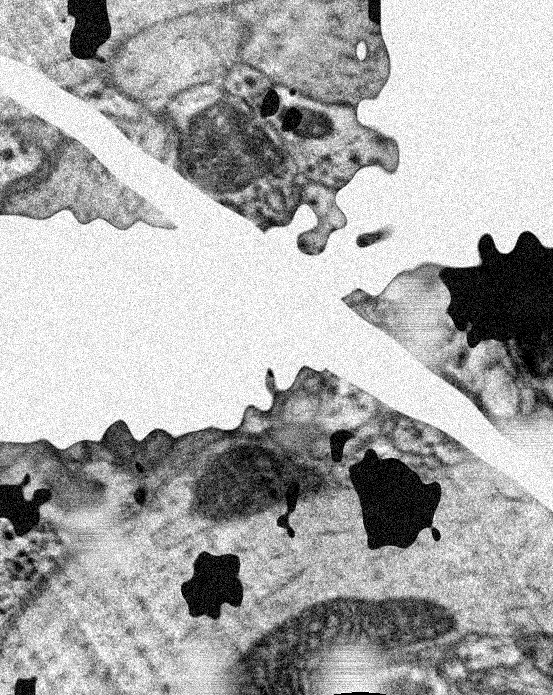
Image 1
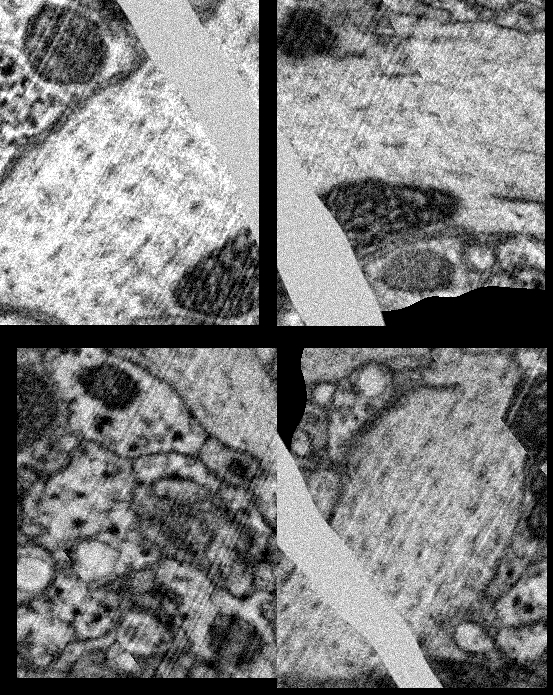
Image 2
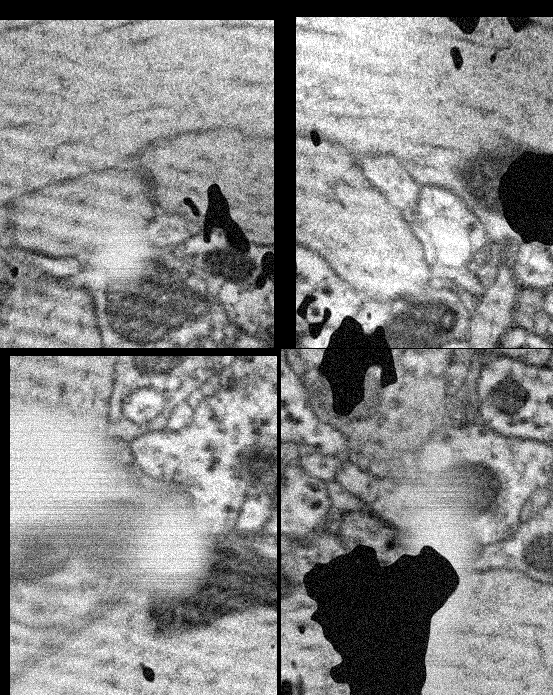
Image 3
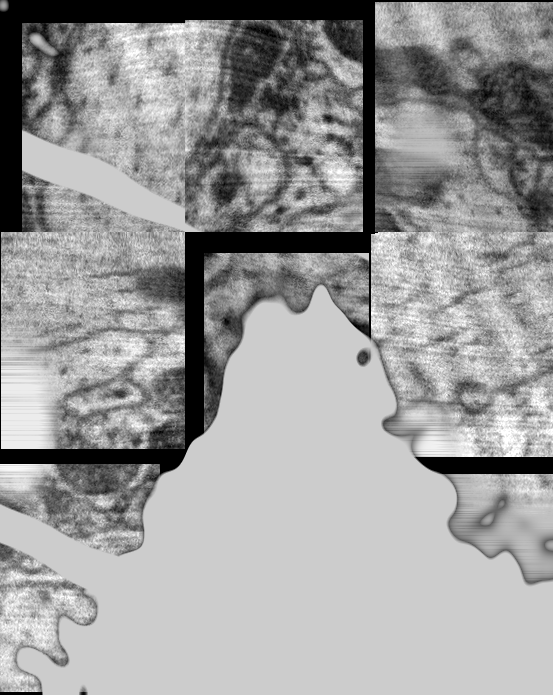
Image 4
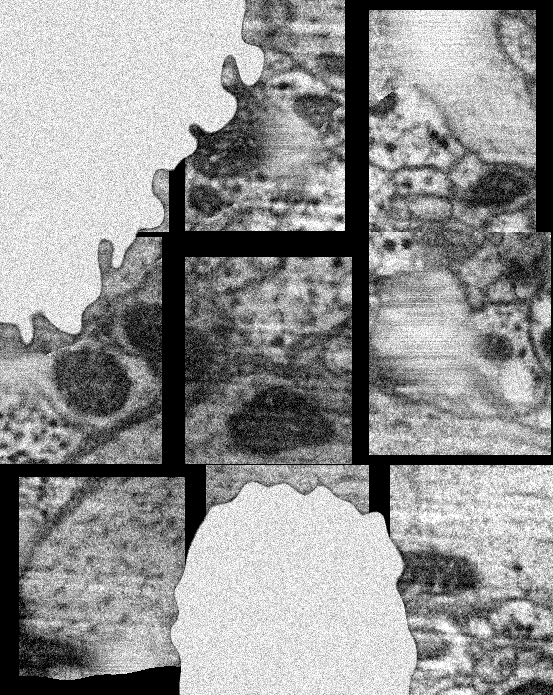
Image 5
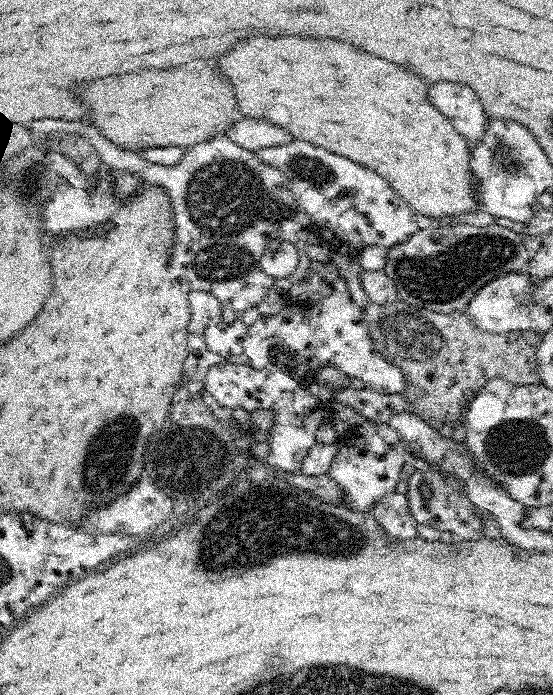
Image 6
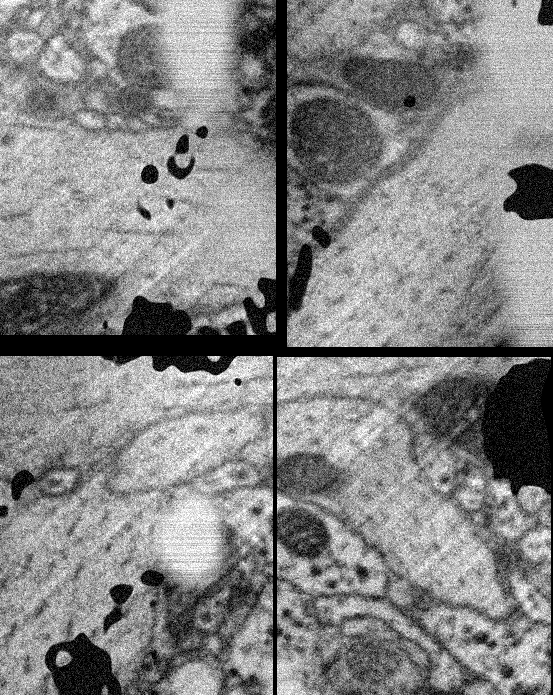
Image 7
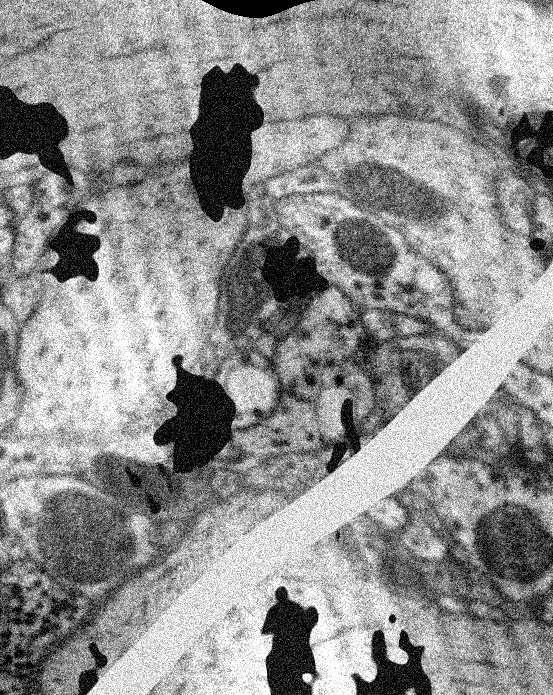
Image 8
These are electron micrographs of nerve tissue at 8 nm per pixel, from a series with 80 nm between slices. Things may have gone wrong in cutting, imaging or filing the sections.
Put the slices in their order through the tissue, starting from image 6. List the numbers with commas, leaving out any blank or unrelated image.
6, 3, 1, 5, 2, 7, 8, 4

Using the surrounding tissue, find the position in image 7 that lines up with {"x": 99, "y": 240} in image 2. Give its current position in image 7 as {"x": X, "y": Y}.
{"x": 400, "y": 327}

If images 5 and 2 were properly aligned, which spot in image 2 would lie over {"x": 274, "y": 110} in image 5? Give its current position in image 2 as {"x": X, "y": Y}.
{"x": 53, "y": 382}

